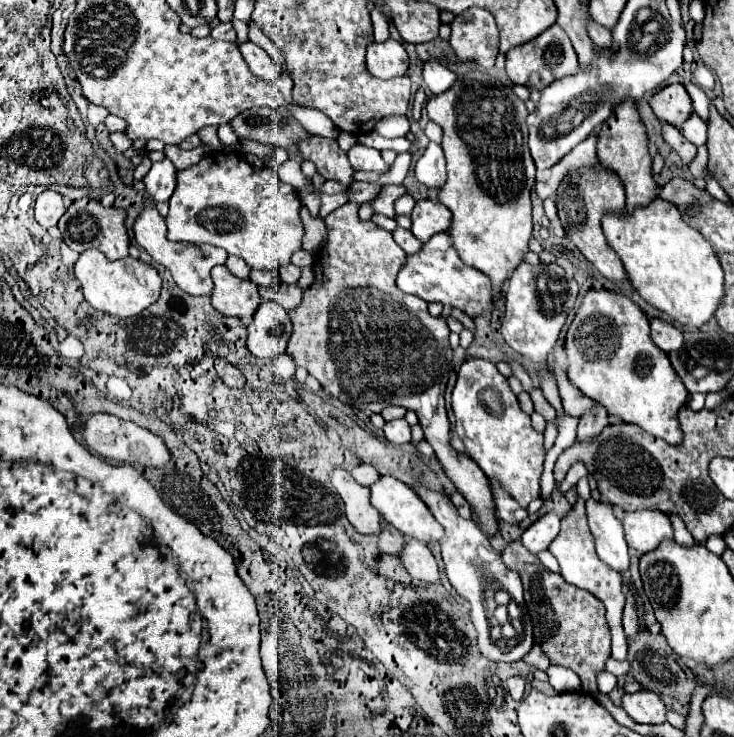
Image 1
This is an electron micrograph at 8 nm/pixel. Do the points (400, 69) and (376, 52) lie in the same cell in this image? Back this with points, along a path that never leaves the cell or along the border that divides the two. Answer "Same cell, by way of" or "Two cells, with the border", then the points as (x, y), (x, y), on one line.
Same cell, by way of (391, 55)

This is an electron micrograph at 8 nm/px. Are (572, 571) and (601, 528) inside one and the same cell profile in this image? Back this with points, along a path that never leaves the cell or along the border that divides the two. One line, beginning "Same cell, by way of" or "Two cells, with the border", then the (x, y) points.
Two cells, with the border (586, 502), (588, 526), (594, 537), (597, 555), (600, 557), (600, 560), (604, 561), (604, 564), (610, 565), (613, 569), (622, 572)

